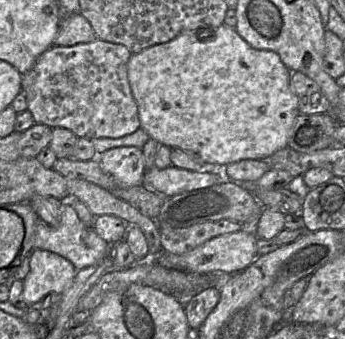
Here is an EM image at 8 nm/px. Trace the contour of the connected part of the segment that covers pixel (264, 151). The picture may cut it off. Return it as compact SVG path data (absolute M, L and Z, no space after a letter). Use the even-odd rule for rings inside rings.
M224 23L216 28L214 40L201 41L198 39L196 32L183 30L168 42L156 44L132 54L128 62L128 81L137 103L140 128L158 143L171 149L180 148L188 153L192 153L200 161L217 168L223 168L230 163L245 159L264 160L277 151L289 147L290 133L296 117L300 114L298 97L290 84L291 73L276 52L253 48L237 33L235 28Z

